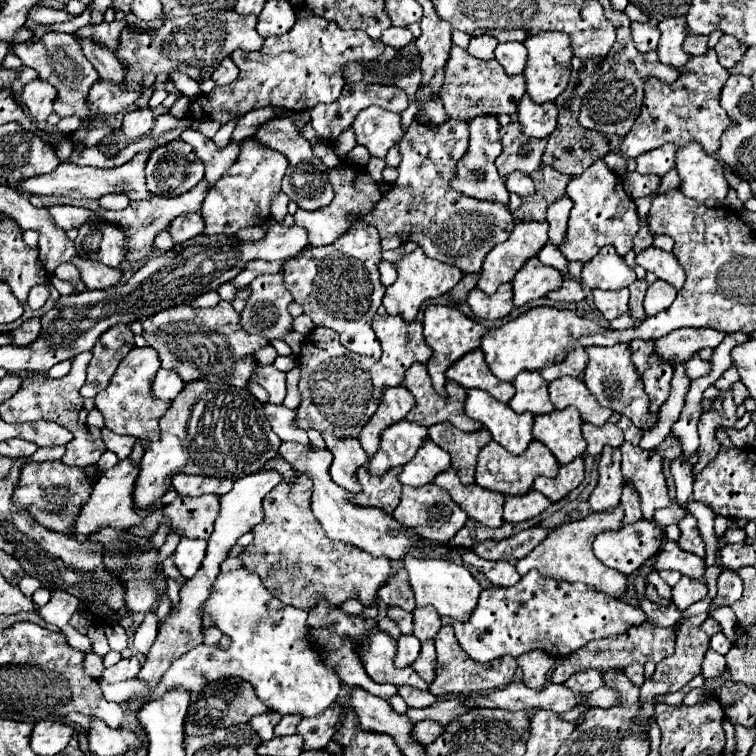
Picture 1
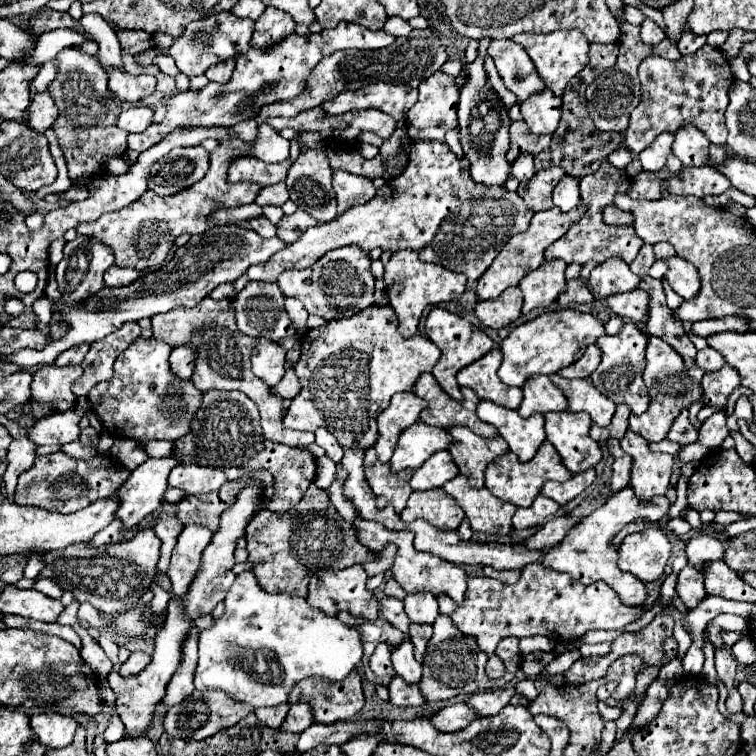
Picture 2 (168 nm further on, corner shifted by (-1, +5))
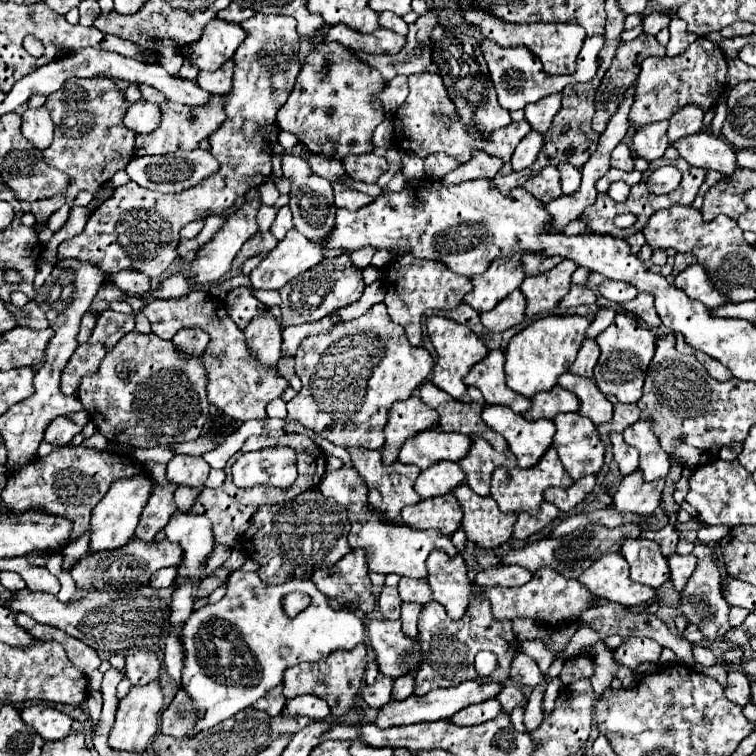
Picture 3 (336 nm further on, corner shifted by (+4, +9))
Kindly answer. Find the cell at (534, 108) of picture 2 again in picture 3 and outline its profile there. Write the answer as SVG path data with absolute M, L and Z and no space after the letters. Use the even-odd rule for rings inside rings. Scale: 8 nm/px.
M554 93L554 95L548 95L546 99L540 99L538 103L530 103L524 107L526 121L532 125L534 131L538 131L538 133L548 131L554 115L560 109L560 99L562 99L562 95Z

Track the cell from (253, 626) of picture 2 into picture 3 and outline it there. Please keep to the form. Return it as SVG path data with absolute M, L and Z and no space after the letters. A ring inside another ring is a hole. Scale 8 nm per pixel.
M240 569L230 573L226 583L226 595L218 603L204 605L202 609L194 611L182 629L182 643L186 651L182 687L194 699L196 709L200 713L200 723L196 723L194 731L190 731L190 737L208 727L218 725L224 719L230 719L246 707L252 707L256 699L262 699L262 695L266 695L282 683L284 671L288 667L302 661L322 661L334 651L352 651L358 643L364 641L364 637L364 623L348 609L334 611L328 603L328 597L320 593L310 581L292 579L282 585L266 585L260 581L256 573L246 573ZM292 591L306 593L312 599L310 605L304 611L300 611L294 619L286 615L282 605L282 599Z

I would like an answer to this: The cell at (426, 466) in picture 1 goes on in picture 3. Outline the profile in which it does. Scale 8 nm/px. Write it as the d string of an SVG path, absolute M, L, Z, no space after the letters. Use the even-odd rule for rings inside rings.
M442 461L442 463L434 463L434 467L428 467L418 475L414 483L414 491L420 495L420 499L438 497L450 493L462 481L464 481L464 471L460 469L460 465Z

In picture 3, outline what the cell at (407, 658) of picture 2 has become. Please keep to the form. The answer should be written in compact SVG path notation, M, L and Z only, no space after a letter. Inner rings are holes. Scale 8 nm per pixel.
M404 675L404 677L398 677L394 679L394 699L406 699L408 695L412 695L412 689L414 689L414 677L412 675Z

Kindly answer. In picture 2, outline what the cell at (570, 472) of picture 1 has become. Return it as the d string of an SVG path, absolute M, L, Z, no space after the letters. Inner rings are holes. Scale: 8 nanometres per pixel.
M591 469L591 471L585 471L583 475L573 475L571 481L567 481L567 483L555 483L555 481L545 483L541 493L559 505L565 505L571 499L575 499L577 495L581 495L593 481L595 481L595 471Z

